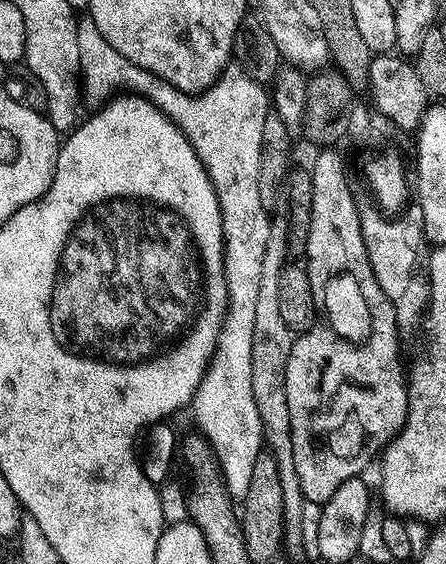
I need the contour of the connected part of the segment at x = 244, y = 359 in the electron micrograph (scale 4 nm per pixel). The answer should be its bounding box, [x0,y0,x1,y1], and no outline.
[75,17,271,501]

